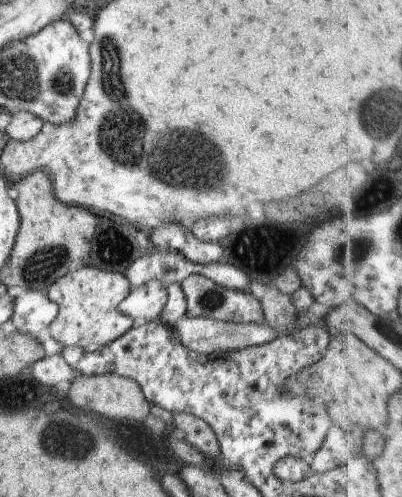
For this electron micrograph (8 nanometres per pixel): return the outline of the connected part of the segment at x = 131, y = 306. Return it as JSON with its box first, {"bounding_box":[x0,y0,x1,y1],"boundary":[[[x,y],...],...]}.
{"bounding_box":[118,279,166,324],"boundary":[[[151,279],[139,287],[131,287],[118,303],[118,311],[125,317],[130,317],[134,324],[149,323],[159,319],[166,301],[165,283]]]}

